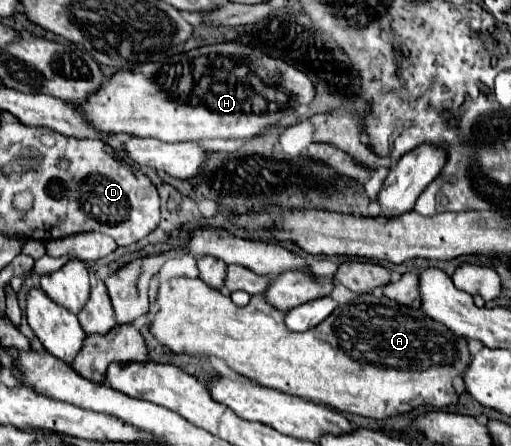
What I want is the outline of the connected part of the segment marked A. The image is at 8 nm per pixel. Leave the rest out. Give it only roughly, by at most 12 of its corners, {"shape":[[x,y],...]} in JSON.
{"shape":[[157,288],[149,330],[377,420],[455,404],[471,358],[385,296],[301,334],[261,294]]}

